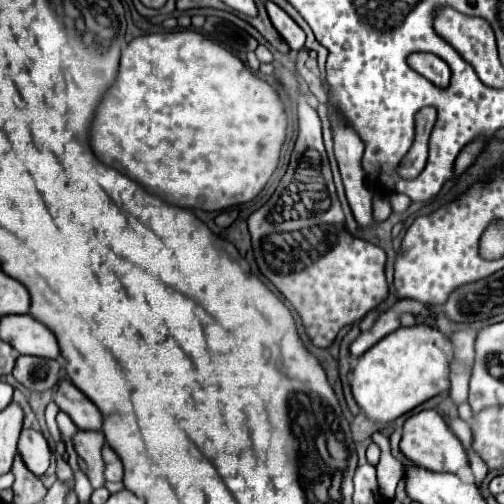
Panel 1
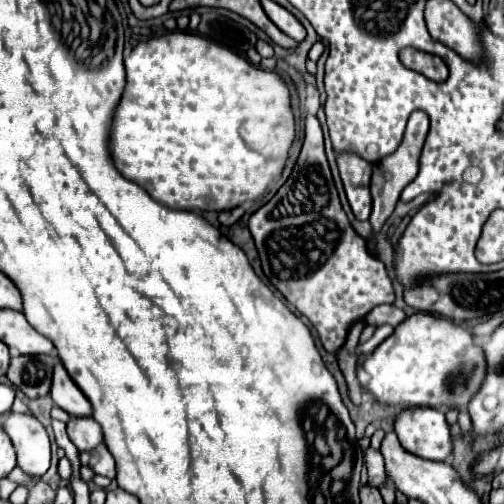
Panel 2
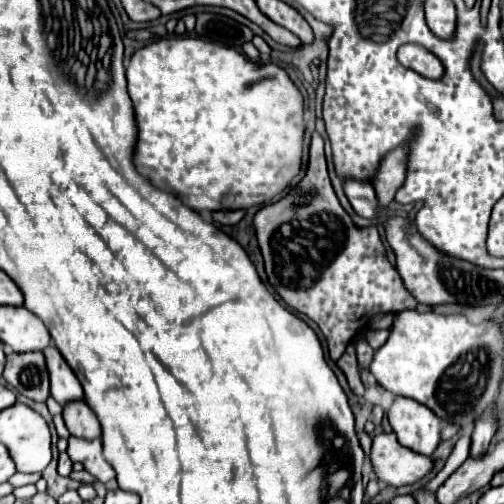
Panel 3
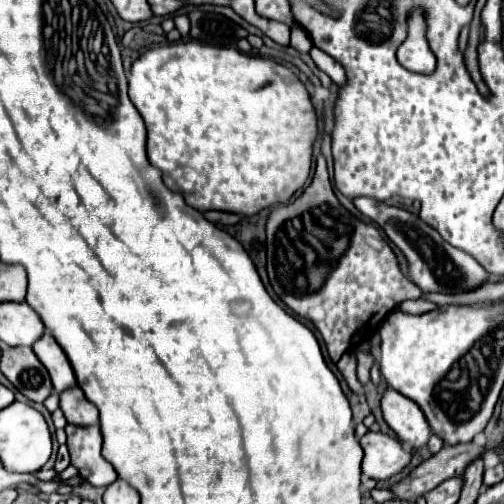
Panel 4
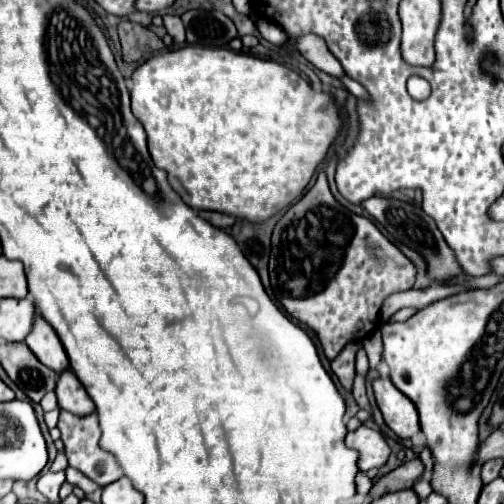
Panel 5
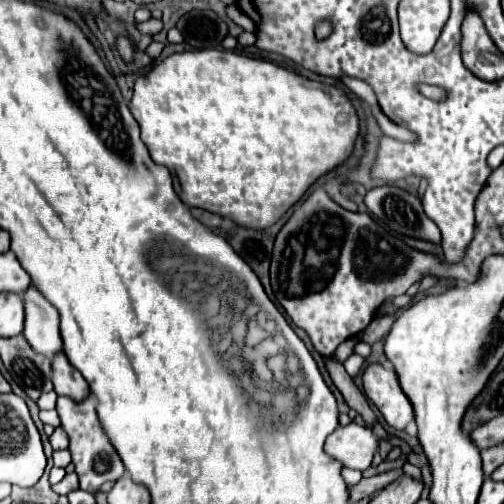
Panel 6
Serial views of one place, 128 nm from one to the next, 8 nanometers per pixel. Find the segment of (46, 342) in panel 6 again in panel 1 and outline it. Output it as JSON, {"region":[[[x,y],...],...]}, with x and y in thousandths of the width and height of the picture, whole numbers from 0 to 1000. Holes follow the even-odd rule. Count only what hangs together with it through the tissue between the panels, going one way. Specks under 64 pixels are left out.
{"region":[[[135,750],[119,758],[107,798],[119,806],[123,817],[131,817],[143,829],[155,853],[187,853],[187,857],[202,853],[198,813],[143,758],[135,758]]]}

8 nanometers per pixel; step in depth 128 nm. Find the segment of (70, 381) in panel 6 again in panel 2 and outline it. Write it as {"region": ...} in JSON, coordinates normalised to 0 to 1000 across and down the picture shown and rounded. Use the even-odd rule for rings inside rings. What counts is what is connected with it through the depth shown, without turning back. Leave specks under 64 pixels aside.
{"region":[[[143,829],[131,845],[135,845],[139,873],[159,897],[183,897],[202,877],[202,849],[187,829],[179,833]]]}

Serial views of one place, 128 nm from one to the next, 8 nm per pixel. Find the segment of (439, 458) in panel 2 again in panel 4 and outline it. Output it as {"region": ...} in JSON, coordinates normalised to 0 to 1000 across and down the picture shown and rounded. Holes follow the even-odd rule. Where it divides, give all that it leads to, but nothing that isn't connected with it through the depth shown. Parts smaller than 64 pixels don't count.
{"region":[[[770,770],[758,786],[758,821],[766,841],[786,857],[790,873],[806,885],[829,893],[849,881],[857,849],[821,794]]]}

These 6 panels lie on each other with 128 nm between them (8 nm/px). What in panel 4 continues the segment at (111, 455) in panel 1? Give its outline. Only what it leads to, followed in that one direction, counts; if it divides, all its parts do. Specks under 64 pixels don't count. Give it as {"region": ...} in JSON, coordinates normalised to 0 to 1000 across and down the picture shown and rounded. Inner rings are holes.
{"region":[[[131,845],[135,861],[135,893],[143,921],[159,933],[159,944],[175,952],[183,964],[214,964],[234,940],[218,917],[210,917],[198,901],[202,893],[202,861],[198,845]]]}

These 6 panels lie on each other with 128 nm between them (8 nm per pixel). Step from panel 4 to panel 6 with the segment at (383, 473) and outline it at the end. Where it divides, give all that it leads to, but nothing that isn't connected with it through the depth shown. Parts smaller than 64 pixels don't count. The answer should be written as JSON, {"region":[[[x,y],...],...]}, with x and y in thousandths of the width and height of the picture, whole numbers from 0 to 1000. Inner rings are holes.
{"region":[[[690,841],[675,845],[659,865],[647,873],[647,897],[675,913],[687,929],[706,929],[706,933],[726,933],[738,921],[738,909],[750,893],[750,869],[746,861],[710,841]]]}

